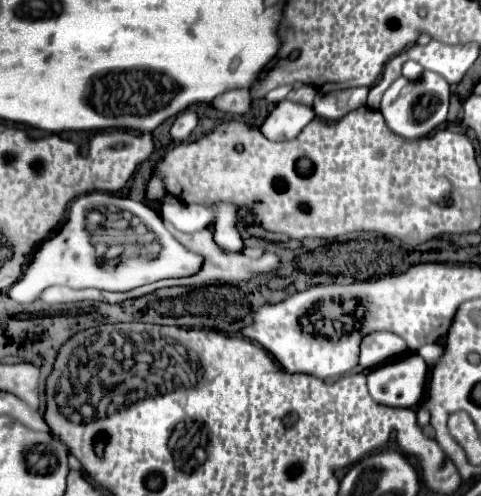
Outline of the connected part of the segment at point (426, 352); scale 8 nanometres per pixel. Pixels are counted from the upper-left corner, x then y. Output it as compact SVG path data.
M426 344L418 350L418 354L424 358L428 368L434 368L440 362L442 354L444 354L444 346L442 344Z

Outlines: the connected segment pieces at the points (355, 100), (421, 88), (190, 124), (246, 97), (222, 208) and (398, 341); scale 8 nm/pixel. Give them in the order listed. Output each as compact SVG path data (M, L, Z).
M350 88L350 90L328 92L328 94L318 92L312 108L314 108L316 116L320 116L320 118L338 120L338 118L346 116L348 112L364 106L366 96L368 96L368 88Z
M424 70L424 76L420 80L414 80L414 82L406 80L404 76L396 78L383 94L380 112L382 112L388 128L394 134L398 134L406 140L420 140L446 120L448 100L450 100L448 82L442 76L438 76L436 72Z
M186 110L186 112L178 114L174 124L172 124L172 128L170 128L172 140L176 140L176 142L178 140L186 140L190 136L190 132L196 128L196 124L198 124L198 116L194 112Z
M236 90L236 92L228 92L228 94L222 94L214 106L218 110L224 110L224 112L230 112L230 114L248 114L252 110L252 98L250 98L250 92L248 90Z
M162 204L160 214L180 232L198 232L204 228L212 228L214 242L226 252L240 252L244 248L242 236L236 228L238 208L234 204Z
M372 332L362 340L360 346L360 366L364 370L376 368L390 358L404 356L408 352L408 344L392 332Z

